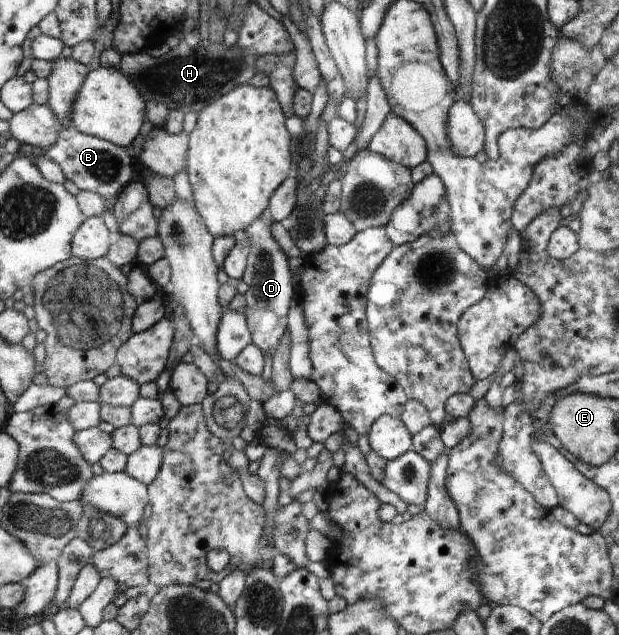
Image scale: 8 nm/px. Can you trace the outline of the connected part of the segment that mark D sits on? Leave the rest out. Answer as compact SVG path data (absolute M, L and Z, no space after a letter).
M265 217L257 220L246 232L251 239L251 246L242 280L249 285L244 295L247 306L243 314L251 333L251 343L259 347L263 355L266 353L272 356L279 349L286 334L286 315L294 289L288 259L272 237L271 224L270 217Z

